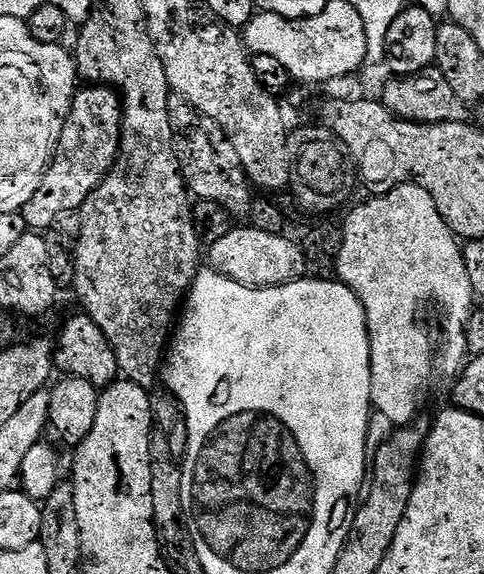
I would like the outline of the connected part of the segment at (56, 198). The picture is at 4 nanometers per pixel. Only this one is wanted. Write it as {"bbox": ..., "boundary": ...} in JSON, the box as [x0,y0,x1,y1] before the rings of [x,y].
{"bbox":[20,84,122,232],"boundary":[[[101,84],[83,85],[74,95],[54,158],[42,177],[40,188],[36,188],[32,200],[28,200],[20,212],[27,227],[34,232],[45,232],[62,214],[81,211],[88,196],[114,167],[121,139],[122,99],[118,91]]]}

